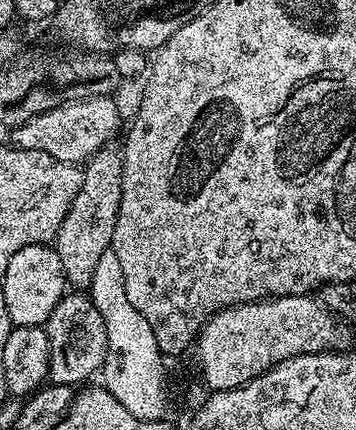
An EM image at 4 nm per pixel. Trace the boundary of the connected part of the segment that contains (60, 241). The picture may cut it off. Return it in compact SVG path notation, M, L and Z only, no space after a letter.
M112 145L104 147L83 164L78 193L66 217L62 217L62 225L58 225L54 246L58 253L58 261L62 261L64 282L72 289L91 288L94 269L98 269L102 253L109 251L112 246L114 221L118 221L118 205L122 201L124 168L124 156L114 148Z

